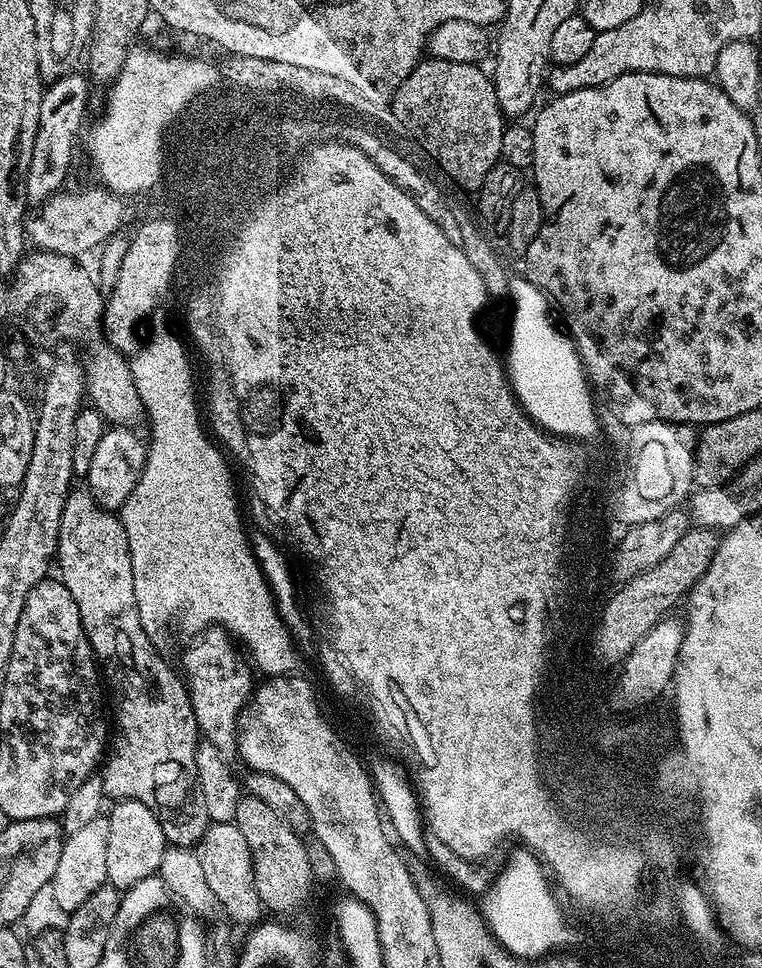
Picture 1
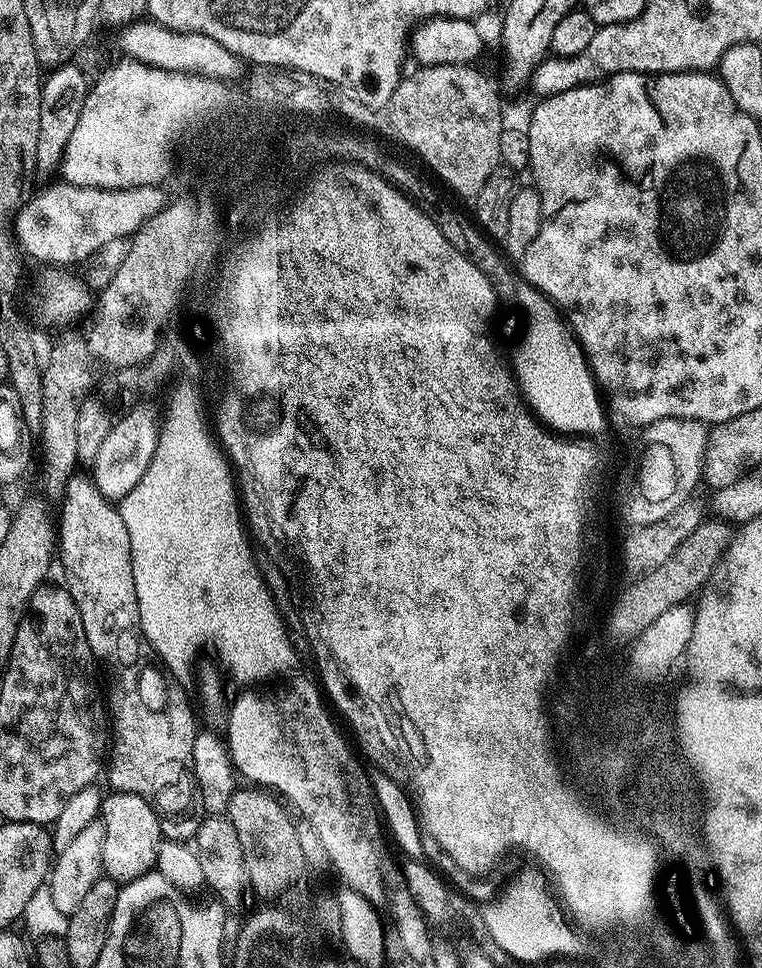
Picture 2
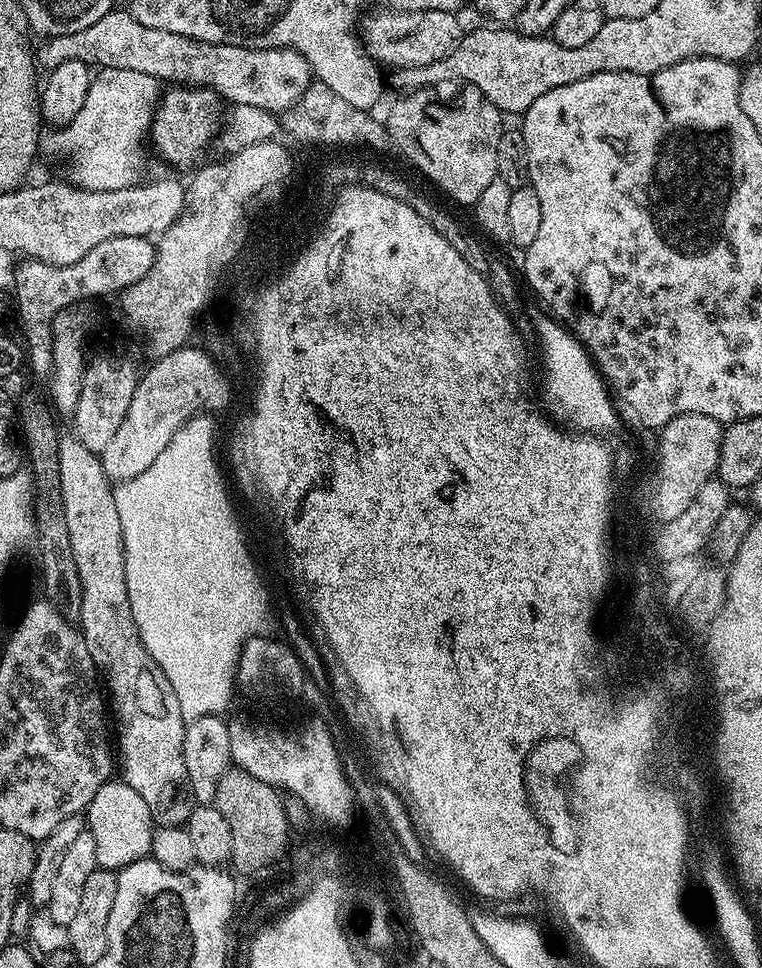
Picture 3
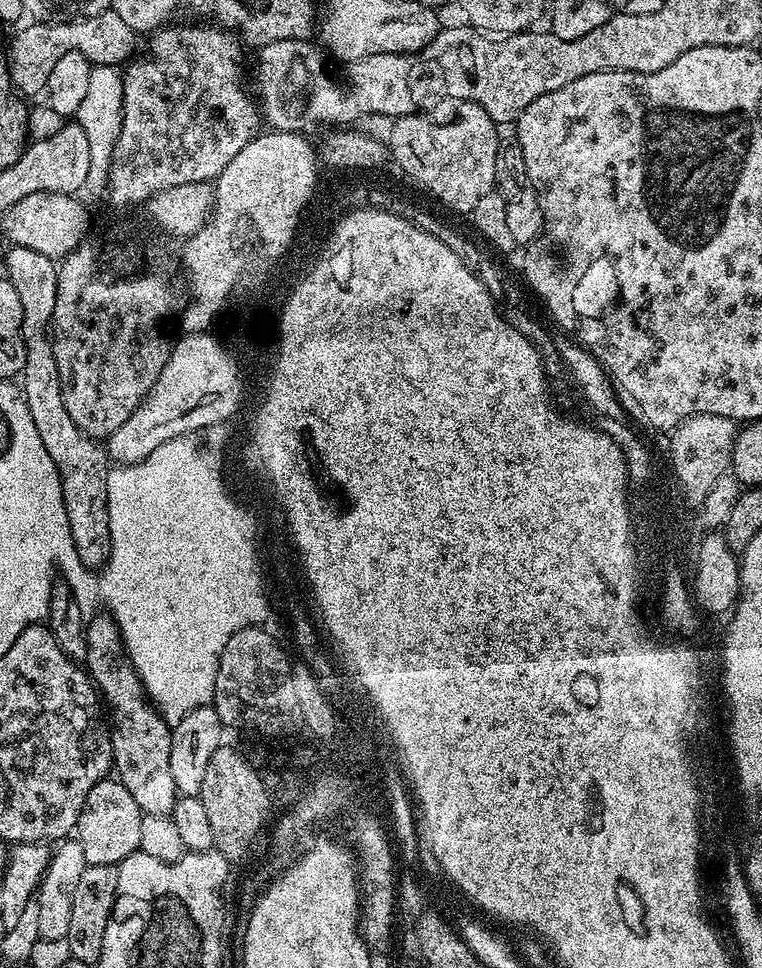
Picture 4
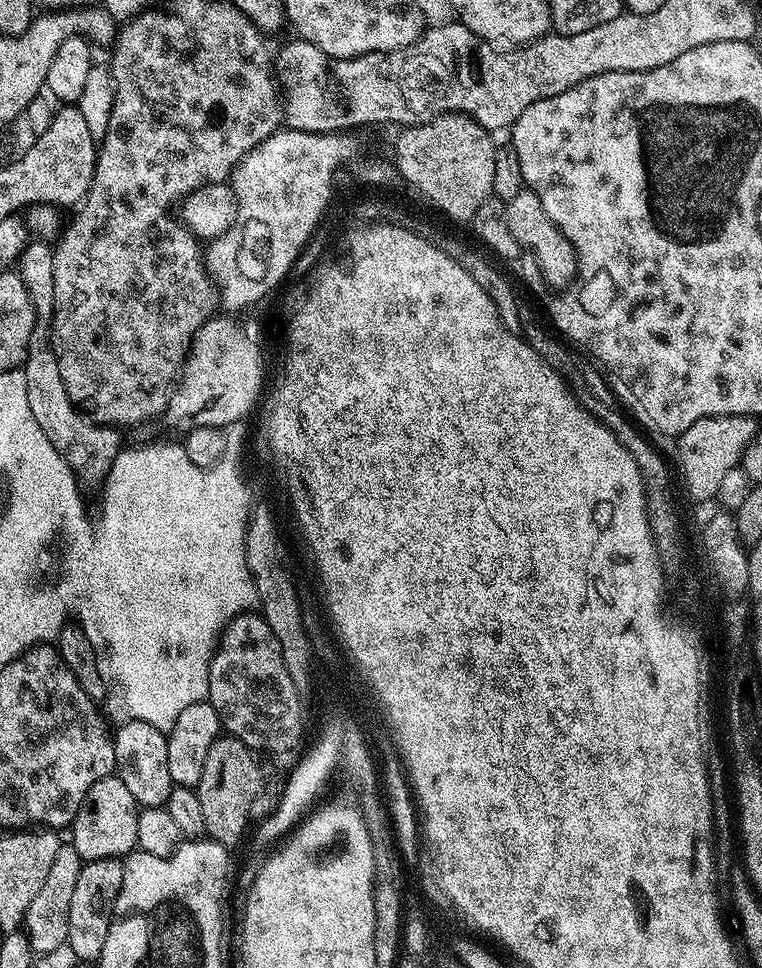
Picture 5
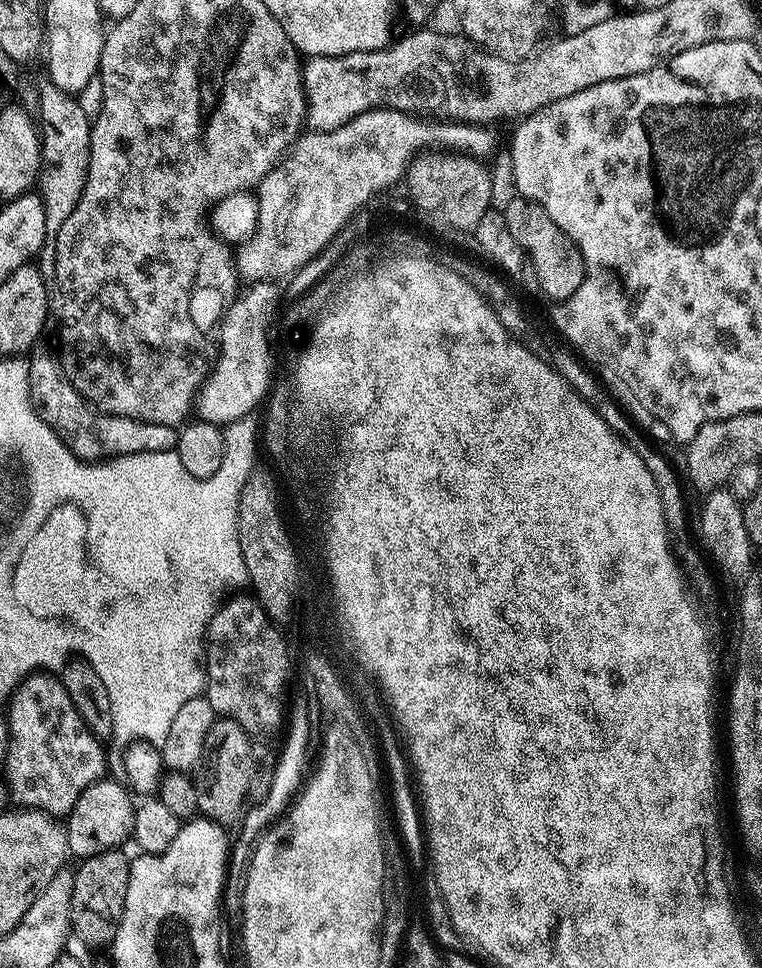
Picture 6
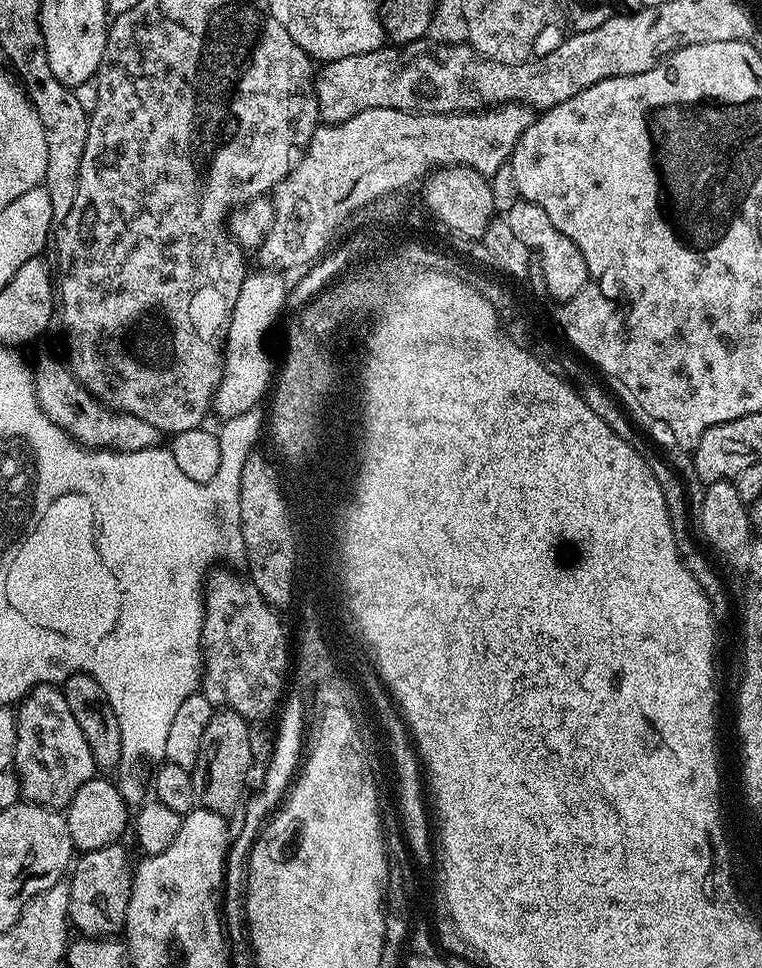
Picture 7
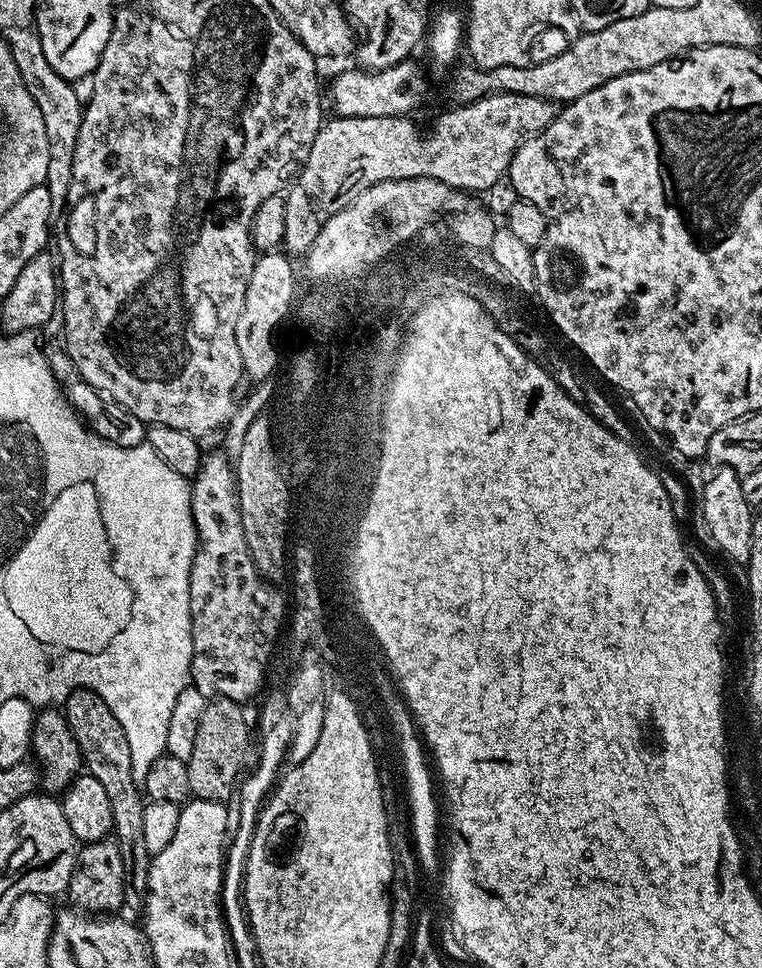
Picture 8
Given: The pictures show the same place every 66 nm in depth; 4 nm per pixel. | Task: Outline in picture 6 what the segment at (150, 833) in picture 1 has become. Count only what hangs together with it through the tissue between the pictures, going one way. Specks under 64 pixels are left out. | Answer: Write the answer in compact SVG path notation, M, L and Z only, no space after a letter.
M101 778L86 786L86 790L82 790L78 802L74 802L72 811L66 817L68 850L73 857L102 854L119 849L126 842L129 843L136 813L134 796L119 779L108 779Z

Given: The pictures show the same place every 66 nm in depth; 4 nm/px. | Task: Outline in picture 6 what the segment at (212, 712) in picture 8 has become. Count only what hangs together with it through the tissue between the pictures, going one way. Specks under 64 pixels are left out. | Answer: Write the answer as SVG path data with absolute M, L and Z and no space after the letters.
M218 718L210 726L206 734L204 743L204 757L200 760L198 775L195 777L196 793L198 794L198 806L200 807L199 815L214 821L215 824L231 826L232 823L241 819L245 811L246 803L244 799L248 796L248 791L252 788L252 775L256 772L256 760L252 757L252 744L248 733L238 726L238 722Z

